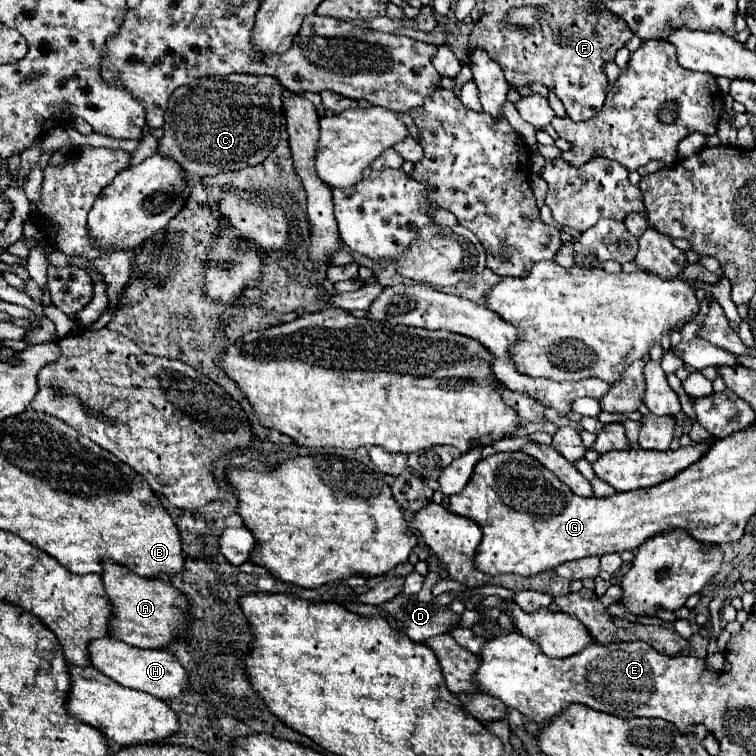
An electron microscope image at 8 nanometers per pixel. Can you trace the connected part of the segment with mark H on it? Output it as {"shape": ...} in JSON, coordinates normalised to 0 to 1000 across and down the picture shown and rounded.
{"shape":[[[143,841],[119,849],[119,873],[124,884],[146,894],[151,902],[167,910],[196,915],[212,926],[230,926],[249,915],[249,889],[243,889],[243,881],[235,878],[233,868],[228,868],[222,860],[185,860]]]}

